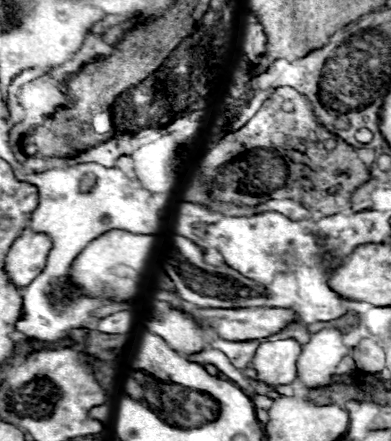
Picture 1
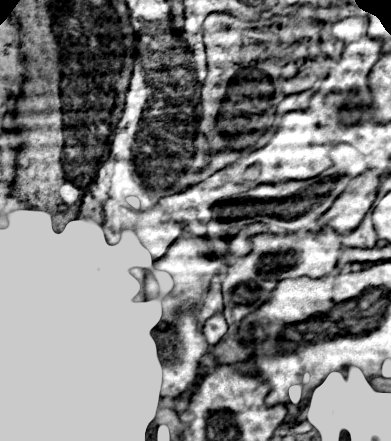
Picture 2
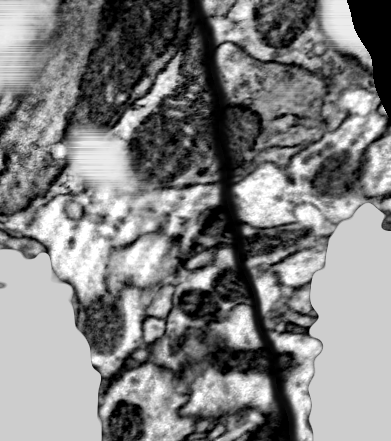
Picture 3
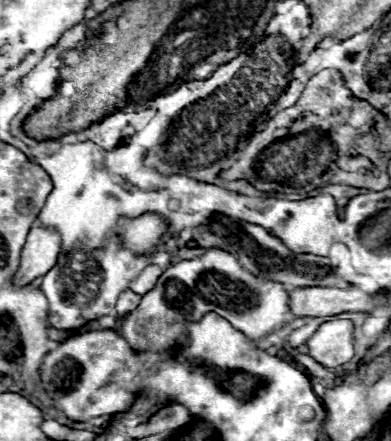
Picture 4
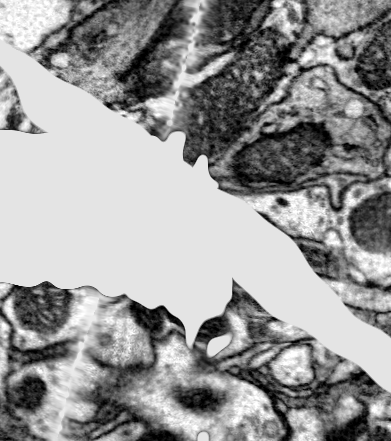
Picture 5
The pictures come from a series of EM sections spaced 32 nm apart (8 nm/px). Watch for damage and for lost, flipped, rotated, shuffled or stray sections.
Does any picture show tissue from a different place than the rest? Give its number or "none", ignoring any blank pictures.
none

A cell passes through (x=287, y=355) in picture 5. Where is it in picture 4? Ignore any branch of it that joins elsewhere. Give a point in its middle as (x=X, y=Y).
(x=333, y=345)

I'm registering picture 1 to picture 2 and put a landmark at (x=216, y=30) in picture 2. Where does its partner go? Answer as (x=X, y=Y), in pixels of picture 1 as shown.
(x=280, y=104)

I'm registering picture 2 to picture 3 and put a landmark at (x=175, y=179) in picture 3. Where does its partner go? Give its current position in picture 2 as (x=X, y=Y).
(x=179, y=185)

